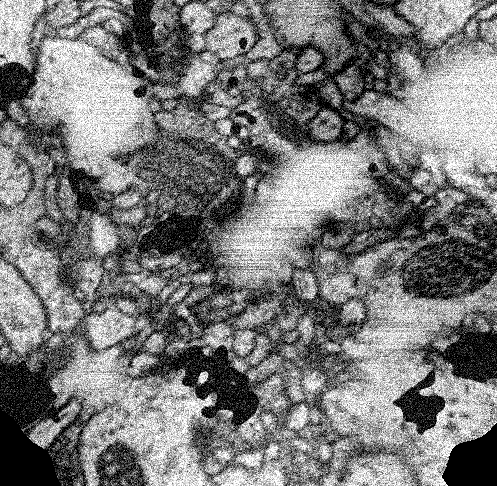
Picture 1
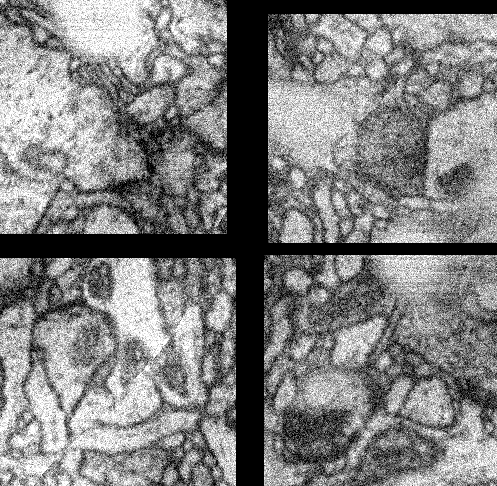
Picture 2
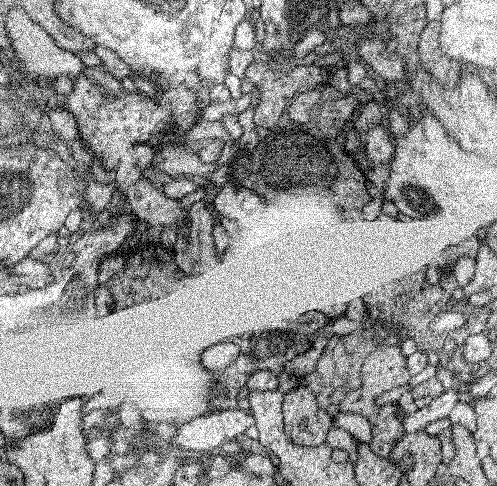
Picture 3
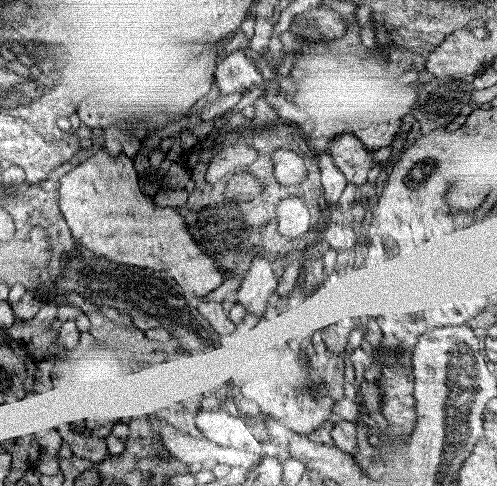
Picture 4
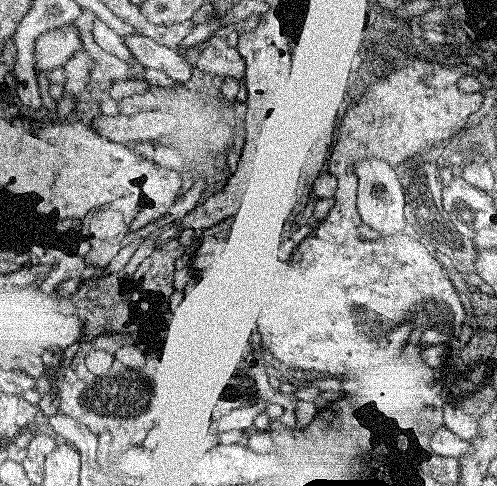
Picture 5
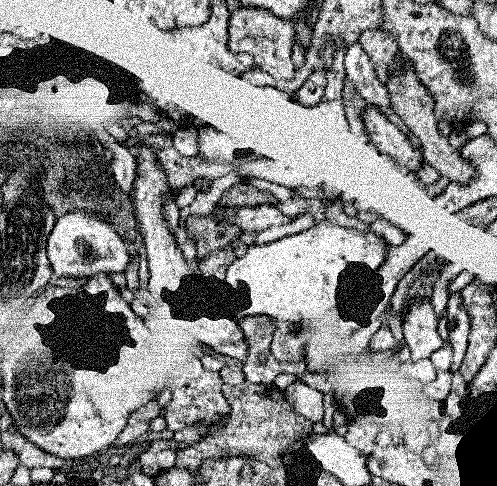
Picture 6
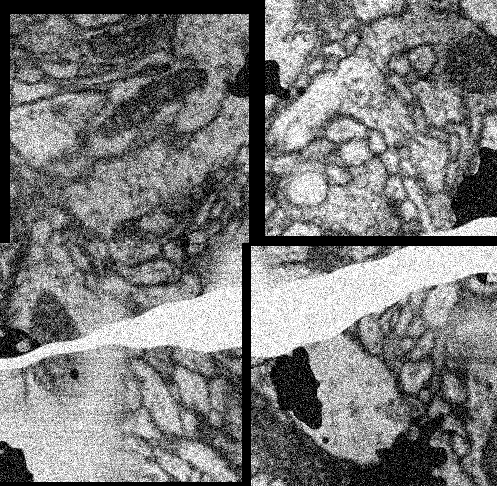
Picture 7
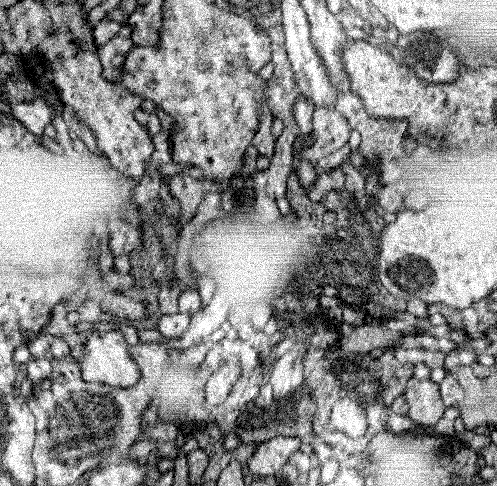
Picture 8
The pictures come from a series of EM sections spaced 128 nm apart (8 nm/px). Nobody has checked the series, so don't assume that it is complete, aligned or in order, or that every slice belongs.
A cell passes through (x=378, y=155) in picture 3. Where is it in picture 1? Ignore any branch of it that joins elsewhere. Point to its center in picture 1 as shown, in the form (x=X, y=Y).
(x=131, y=198)

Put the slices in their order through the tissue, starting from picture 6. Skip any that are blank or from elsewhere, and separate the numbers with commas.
6, 5, 7, 4, 2, 8, 1, 3

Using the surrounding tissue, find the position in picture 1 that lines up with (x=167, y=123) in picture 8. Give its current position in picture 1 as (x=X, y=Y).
(x=202, y=445)

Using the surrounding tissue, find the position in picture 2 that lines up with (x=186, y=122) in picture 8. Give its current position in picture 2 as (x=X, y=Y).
(x=182, y=12)

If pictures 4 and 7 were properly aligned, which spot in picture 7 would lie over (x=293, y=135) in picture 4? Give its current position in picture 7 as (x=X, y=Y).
(x=369, y=163)

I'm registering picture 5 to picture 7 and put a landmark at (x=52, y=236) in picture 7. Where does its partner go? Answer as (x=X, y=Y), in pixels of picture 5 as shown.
(x=285, y=378)

